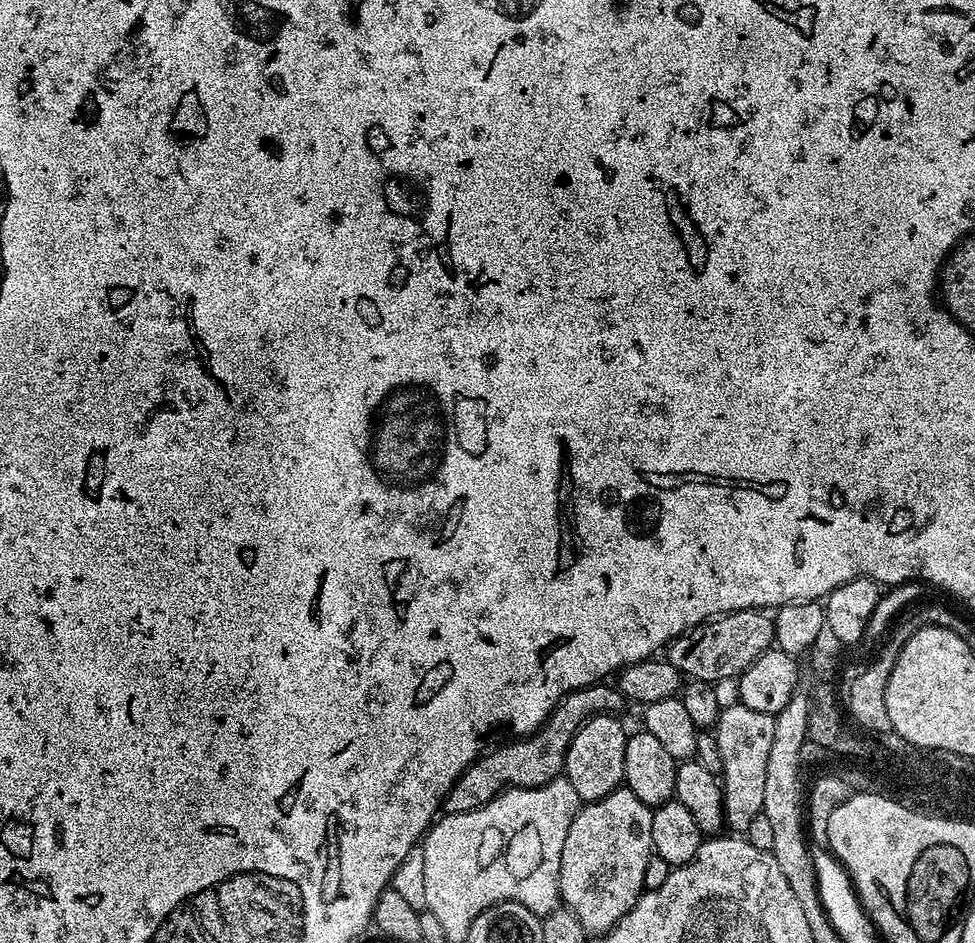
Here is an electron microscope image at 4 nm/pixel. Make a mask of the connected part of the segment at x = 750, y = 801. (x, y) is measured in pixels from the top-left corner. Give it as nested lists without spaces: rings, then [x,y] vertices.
[[[728,706],[719,713],[714,725],[716,745],[722,758],[722,816],[732,828],[748,829],[751,819],[763,813],[764,791],[766,790],[766,766],[768,765],[768,751],[770,750],[771,735],[765,734],[758,744],[750,746],[744,731],[738,731],[734,723],[734,716],[741,712],[736,706]]]

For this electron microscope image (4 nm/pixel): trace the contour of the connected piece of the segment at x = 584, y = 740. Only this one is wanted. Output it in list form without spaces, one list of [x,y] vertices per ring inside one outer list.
[[[616,714],[592,716],[576,731],[570,742],[564,759],[563,775],[570,782],[570,786],[578,790],[578,798],[581,802],[588,802],[592,799],[594,802],[599,801],[601,796],[615,792],[621,787],[629,733],[624,732],[624,724],[619,720],[620,718]]]

